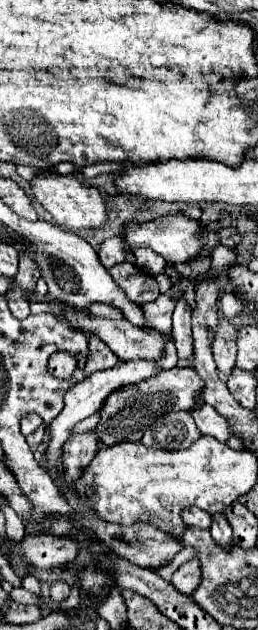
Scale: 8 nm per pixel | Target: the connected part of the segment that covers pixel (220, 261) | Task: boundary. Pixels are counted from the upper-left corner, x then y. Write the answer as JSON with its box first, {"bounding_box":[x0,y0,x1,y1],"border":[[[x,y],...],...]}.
{"bounding_box":[207,244,237,278],"border":[[[219,244],[213,252],[211,252],[211,268],[209,268],[209,274],[211,276],[207,276],[207,278],[217,278],[227,266],[231,266],[233,262],[235,262],[235,258],[237,258],[237,246],[235,248],[227,248],[227,246],[223,246],[223,244]]]}

